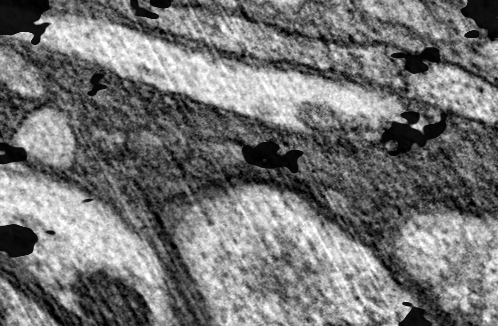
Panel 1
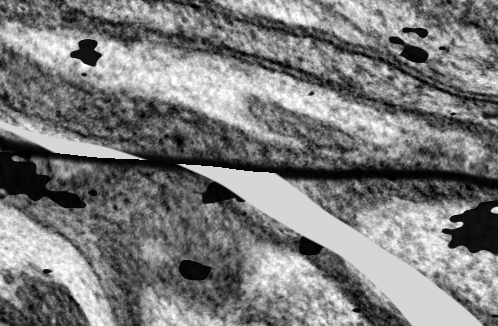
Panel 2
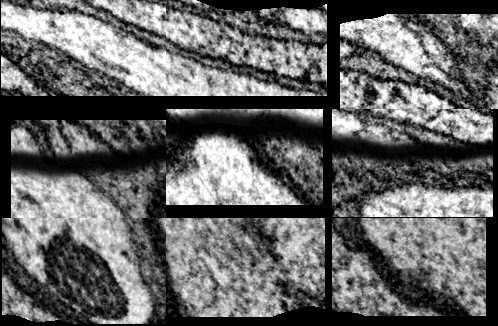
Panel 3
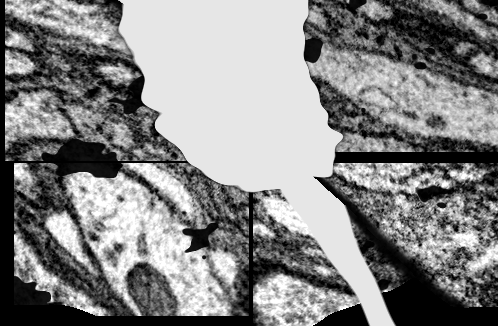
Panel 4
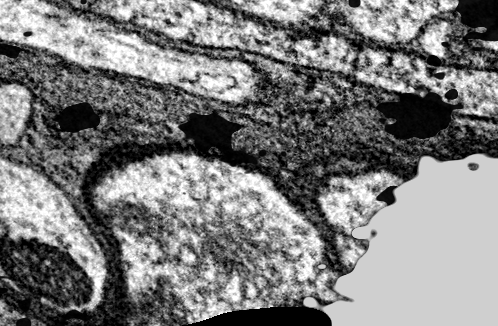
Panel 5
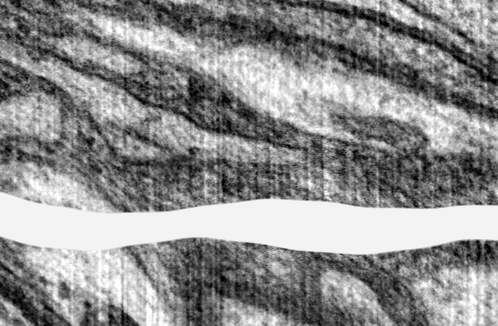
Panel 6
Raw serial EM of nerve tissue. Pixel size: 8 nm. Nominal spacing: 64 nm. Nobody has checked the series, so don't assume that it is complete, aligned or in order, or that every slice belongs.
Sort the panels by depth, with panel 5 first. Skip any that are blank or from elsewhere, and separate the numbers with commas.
5, 1, 3, 2, 6, 4

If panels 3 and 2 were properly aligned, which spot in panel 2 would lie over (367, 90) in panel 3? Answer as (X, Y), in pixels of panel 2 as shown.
(333, 59)

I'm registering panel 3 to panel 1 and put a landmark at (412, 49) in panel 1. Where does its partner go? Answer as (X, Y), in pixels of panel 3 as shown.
(384, 76)

